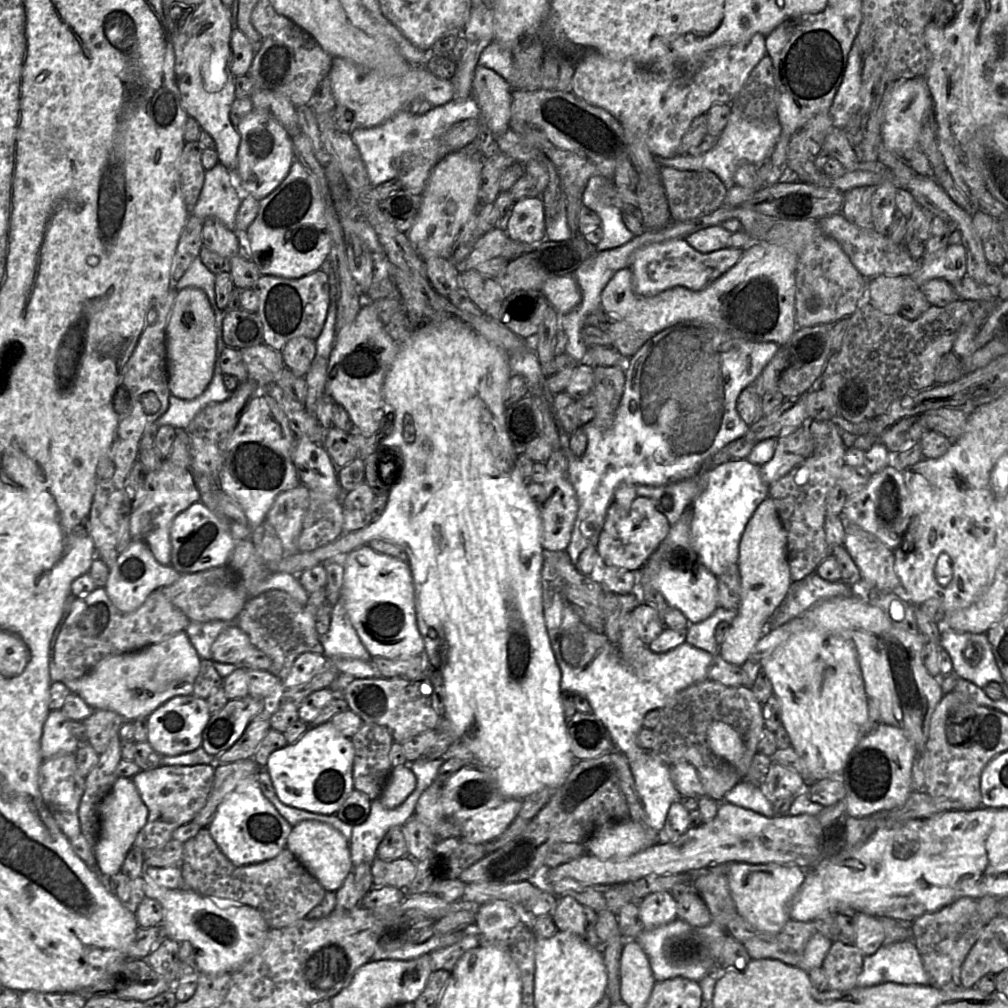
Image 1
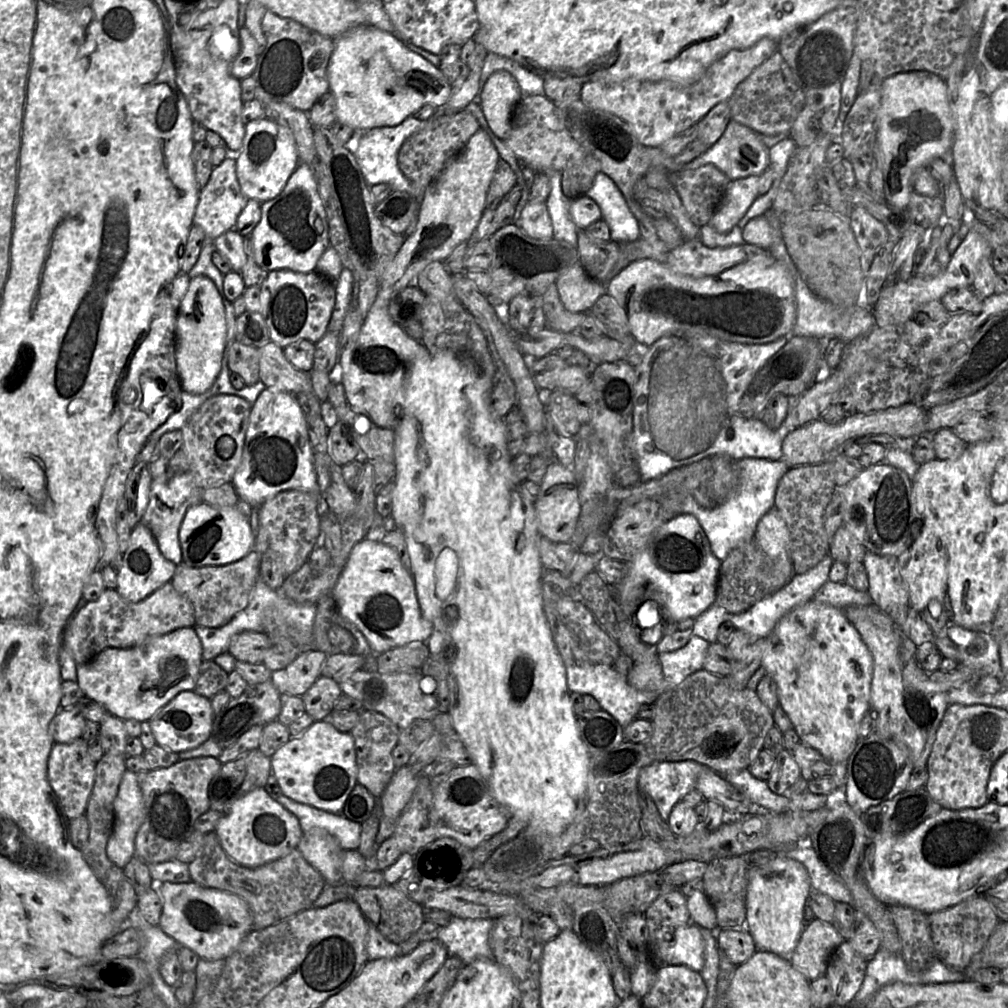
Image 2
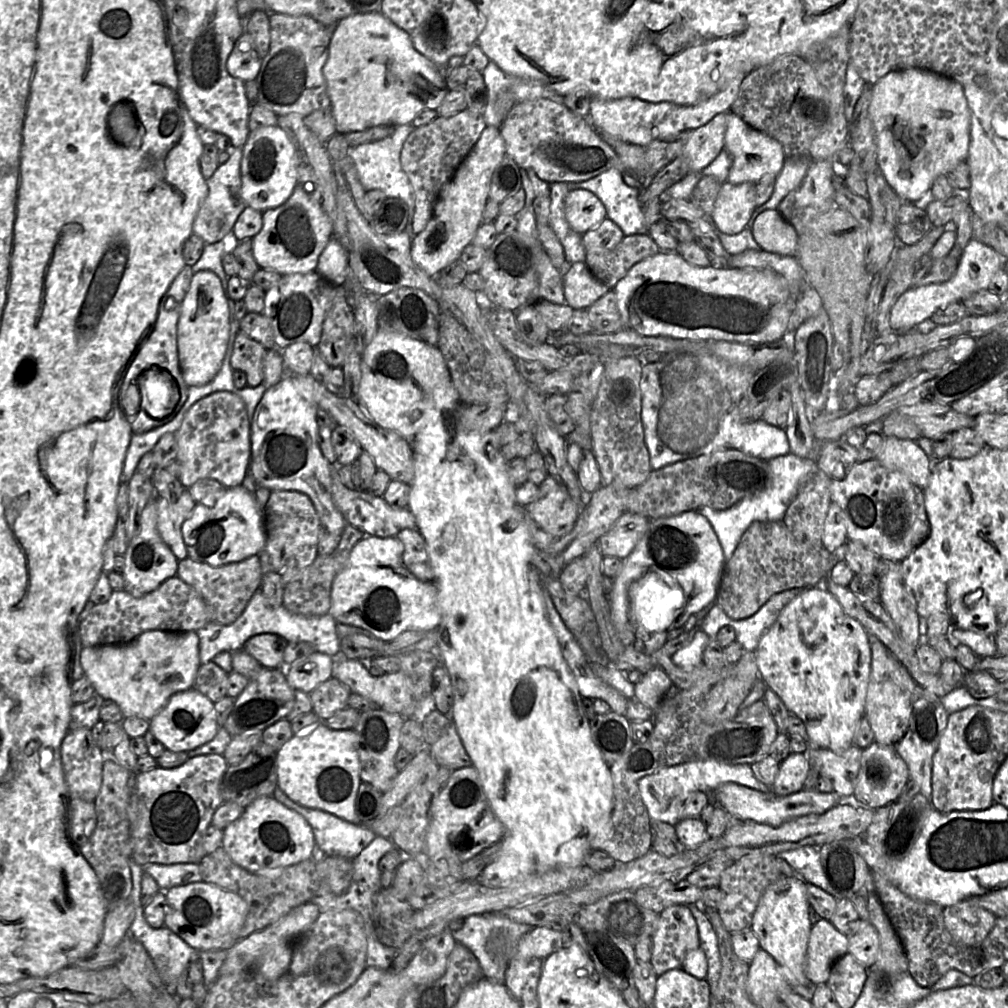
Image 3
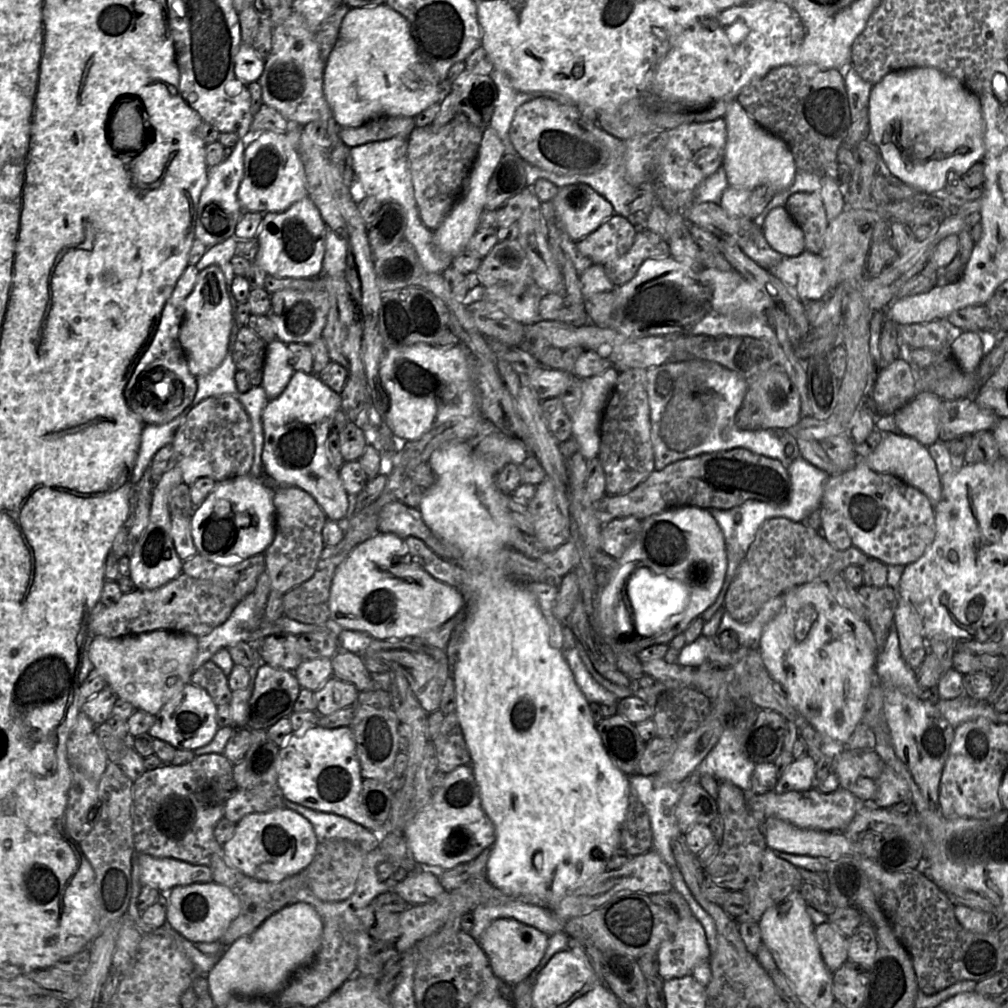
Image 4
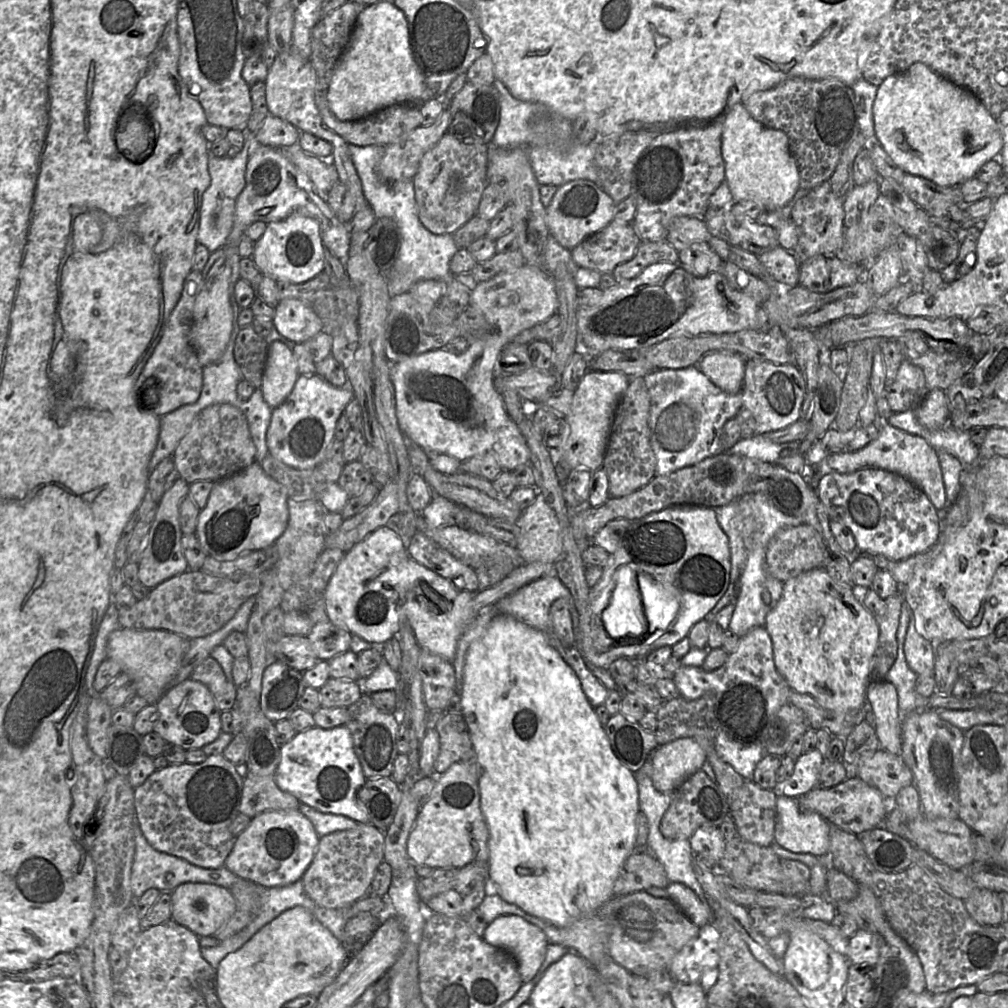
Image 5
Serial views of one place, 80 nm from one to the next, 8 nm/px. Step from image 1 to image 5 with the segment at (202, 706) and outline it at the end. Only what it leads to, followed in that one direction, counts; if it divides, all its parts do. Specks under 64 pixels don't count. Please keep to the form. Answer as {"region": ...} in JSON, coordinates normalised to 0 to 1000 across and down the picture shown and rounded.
{"region":[[[186,673],[167,684],[154,698],[157,712],[152,726],[157,727],[165,737],[183,744],[200,743],[216,732],[220,726],[219,704],[215,701],[209,686],[199,677]]]}

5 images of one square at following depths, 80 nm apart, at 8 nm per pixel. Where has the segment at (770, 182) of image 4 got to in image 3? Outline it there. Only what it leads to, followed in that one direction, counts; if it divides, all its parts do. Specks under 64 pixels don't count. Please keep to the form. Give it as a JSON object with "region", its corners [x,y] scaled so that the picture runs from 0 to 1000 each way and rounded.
{"region":[[[725,111],[721,113],[719,131],[719,150],[724,156],[725,166],[720,181],[725,183],[749,182],[760,175],[770,175],[777,167],[781,158],[777,145],[768,137],[746,127],[737,118]]]}

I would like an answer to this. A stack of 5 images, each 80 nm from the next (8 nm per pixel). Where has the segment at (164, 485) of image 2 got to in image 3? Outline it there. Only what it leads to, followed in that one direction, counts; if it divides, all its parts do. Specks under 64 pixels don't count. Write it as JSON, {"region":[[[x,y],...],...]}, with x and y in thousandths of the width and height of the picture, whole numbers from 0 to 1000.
{"region":[[[187,485],[174,498],[156,494],[156,525],[163,538],[178,556],[187,554],[181,521],[194,501]]]}

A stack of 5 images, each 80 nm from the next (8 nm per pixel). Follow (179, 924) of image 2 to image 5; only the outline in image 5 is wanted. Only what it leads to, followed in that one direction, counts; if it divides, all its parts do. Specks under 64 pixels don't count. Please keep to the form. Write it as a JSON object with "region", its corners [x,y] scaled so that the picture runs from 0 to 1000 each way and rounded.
{"region":[[[182,876],[170,885],[170,911],[197,930],[210,929],[232,907],[234,892],[228,882],[207,876]]]}

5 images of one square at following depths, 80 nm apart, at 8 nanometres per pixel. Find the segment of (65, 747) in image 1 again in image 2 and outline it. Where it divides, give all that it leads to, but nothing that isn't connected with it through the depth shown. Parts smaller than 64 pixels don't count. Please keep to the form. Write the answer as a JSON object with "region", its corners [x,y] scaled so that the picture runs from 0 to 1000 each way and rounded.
{"region":[[[76,699],[61,702],[49,718],[49,727],[55,737],[67,737],[80,731],[86,717]]]}

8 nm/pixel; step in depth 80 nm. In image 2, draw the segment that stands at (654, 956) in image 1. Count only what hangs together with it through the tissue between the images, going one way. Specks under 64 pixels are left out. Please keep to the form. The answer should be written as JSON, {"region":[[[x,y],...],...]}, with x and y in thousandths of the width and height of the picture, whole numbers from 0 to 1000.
{"region":[[[688,917],[673,921],[657,953],[660,957],[677,957],[695,966],[698,959],[698,934],[694,921]]]}

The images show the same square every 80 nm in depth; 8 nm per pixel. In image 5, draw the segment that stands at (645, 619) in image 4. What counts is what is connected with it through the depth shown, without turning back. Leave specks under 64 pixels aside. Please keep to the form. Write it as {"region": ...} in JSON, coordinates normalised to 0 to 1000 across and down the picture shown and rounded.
{"region":[[[634,569],[633,580],[642,620],[652,625],[662,623],[673,608],[672,594],[641,569]]]}

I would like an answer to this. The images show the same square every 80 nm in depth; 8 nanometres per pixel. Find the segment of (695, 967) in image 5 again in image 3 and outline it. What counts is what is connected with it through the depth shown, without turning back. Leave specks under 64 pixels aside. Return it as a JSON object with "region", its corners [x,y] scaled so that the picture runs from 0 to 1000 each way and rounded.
{"region":[[[672,897],[656,904],[646,934],[645,955],[652,968],[677,960],[682,945],[694,939],[691,918],[683,898]]]}

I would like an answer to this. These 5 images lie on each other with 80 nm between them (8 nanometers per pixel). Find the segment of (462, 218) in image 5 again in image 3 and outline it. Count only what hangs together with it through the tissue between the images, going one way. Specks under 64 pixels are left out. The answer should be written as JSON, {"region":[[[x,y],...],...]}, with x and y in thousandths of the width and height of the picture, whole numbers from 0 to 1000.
{"region":[[[461,108],[447,116],[435,114],[424,124],[412,126],[404,136],[398,150],[398,165],[407,180],[412,194],[412,208],[409,217],[410,235],[422,227],[430,213],[431,203],[438,188],[448,178],[482,125],[483,122],[476,111]]]}

